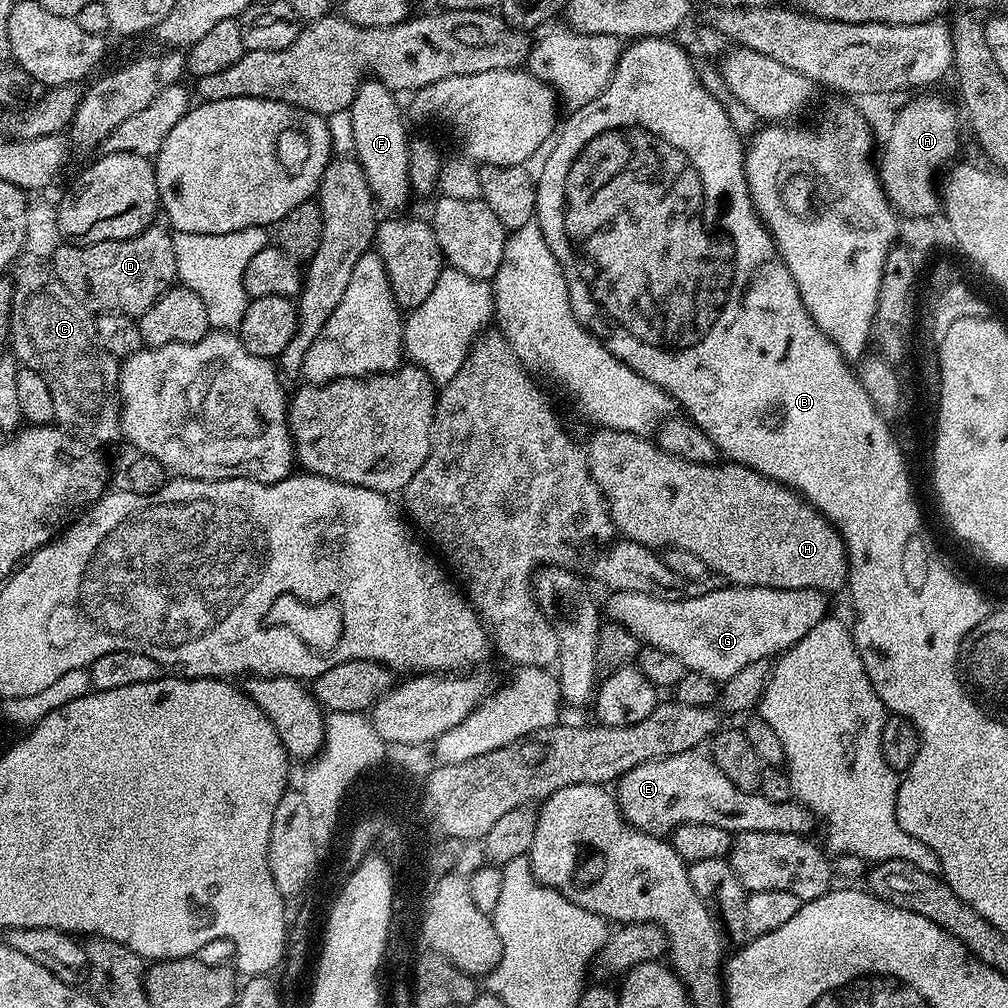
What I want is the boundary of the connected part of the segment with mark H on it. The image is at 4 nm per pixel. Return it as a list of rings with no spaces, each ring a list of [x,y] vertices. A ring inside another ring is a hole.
[[[601,427],[586,443],[586,455],[588,458],[588,469],[596,480],[596,485],[602,490],[604,500],[608,503],[608,512],[612,515],[612,523],[615,531],[625,540],[633,540],[644,544],[653,550],[665,548],[681,548],[688,550],[702,562],[713,573],[725,576],[727,583],[741,588],[781,588],[782,590],[806,590],[816,588],[819,592],[833,594],[845,587],[848,582],[848,552],[844,548],[844,539],[840,537],[840,531],[824,517],[817,508],[809,504],[803,496],[799,495],[792,488],[779,484],[768,476],[758,474],[741,464],[731,462],[717,462],[714,464],[692,464],[689,460],[683,460],[672,456],[669,452],[663,452],[649,437],[639,436],[623,432],[618,428]]]

